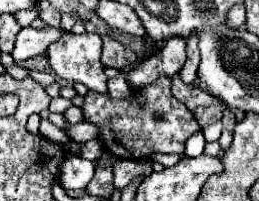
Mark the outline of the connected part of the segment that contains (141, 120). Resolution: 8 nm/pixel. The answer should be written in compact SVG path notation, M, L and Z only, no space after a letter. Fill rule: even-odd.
M159 76L155 82L131 90L133 100L113 100L109 94L95 94L87 92L85 102L81 106L85 122L91 122L99 130L99 140L103 148L121 160L143 160L151 158L155 152L161 154L183 154L185 142L191 134L199 132L199 124L195 122L193 114L173 98L171 94L171 78ZM161 112L161 120L155 120L155 114Z

